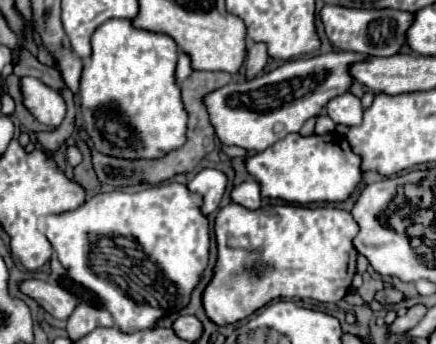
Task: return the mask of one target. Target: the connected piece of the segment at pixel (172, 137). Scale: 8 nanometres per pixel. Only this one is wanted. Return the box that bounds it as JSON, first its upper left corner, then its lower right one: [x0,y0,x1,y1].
[80,19,188,159]

